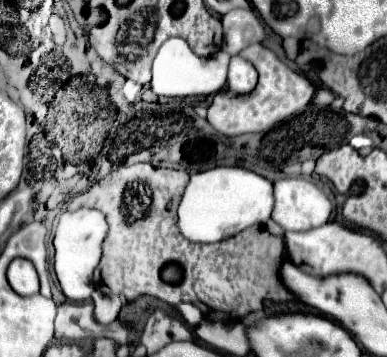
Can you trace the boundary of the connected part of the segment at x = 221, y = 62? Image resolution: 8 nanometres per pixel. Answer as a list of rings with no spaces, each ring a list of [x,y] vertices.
[[[178,38],[178,52],[166,52],[166,48],[160,48],[158,52],[162,52],[162,60],[166,60],[166,64],[162,64],[162,68],[158,68],[158,72],[152,72],[152,92],[158,96],[158,92],[170,92],[172,98],[184,98],[184,96],[208,96],[208,94],[216,94],[218,90],[224,88],[226,84],[226,70],[230,62],[230,55],[219,50],[210,58],[202,58],[198,54],[192,52],[192,48],[188,46],[188,42],[184,42],[182,38]]]

